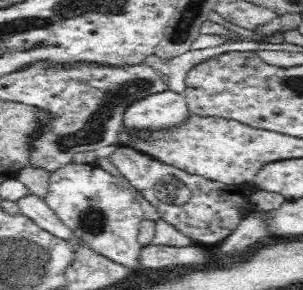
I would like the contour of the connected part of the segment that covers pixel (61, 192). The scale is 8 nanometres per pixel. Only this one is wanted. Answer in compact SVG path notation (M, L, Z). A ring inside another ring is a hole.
M71 162L50 174L48 184L46 196L43 198L44 202L55 212L65 227L71 230L72 235L79 242L115 263L127 264L131 270L141 269L136 259L142 246L138 243L138 233L139 223L143 219L143 208L127 187L125 178L115 177L99 165Z

